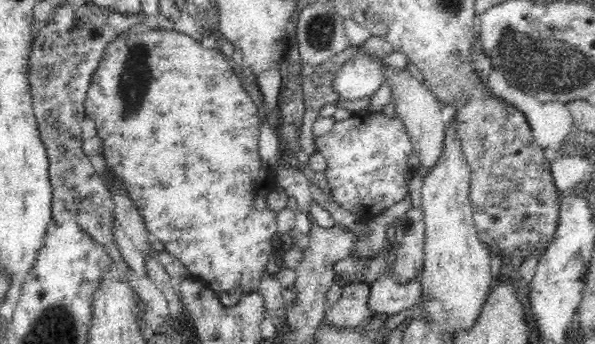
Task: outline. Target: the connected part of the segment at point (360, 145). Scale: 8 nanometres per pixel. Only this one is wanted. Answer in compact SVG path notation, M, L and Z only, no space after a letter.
M376 112L354 114L348 119L334 123L334 127L323 137L315 138L317 151L326 159L325 175L330 187L330 195L334 202L340 204L353 215L358 215L362 221L368 221L376 215L382 214L388 207L398 203L410 192L408 179L414 171L408 166L408 156L413 153L413 143L408 136L403 118L398 114L394 118Z

